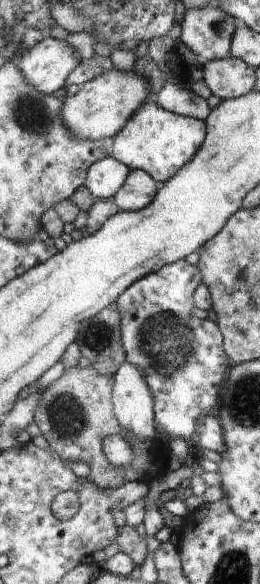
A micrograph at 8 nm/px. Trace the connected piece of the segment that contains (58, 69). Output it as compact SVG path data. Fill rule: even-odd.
M46 35L34 49L21 51L18 68L41 90L41 93L59 94L66 87L66 77L77 67L79 53L65 40Z

